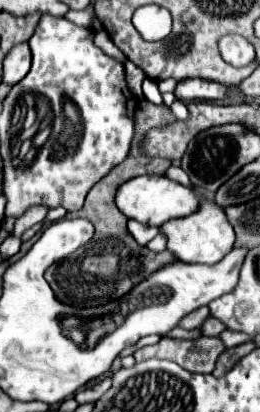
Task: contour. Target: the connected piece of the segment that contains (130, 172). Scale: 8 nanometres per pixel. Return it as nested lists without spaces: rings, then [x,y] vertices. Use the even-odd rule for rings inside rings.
[[[143,101],[139,105],[139,109],[135,111],[135,137],[131,141],[131,153],[127,155],[127,159],[123,163],[119,163],[115,169],[111,169],[111,173],[107,173],[107,177],[103,177],[103,181],[97,181],[91,187],[83,209],[77,211],[77,217],[89,217],[89,221],[95,225],[93,239],[89,243],[85,243],[83,247],[79,247],[75,253],[71,253],[67,259],[53,263],[45,273],[47,283],[51,285],[55,297],[61,303],[71,305],[71,307],[81,307],[81,309],[83,307],[99,307],[103,303],[115,301],[115,299],[123,297],[125,293],[129,293],[139,281],[143,281],[147,277],[147,273],[153,273],[161,265],[175,261],[173,253],[167,249],[161,253],[153,253],[147,247],[137,245],[127,231],[129,219],[115,205],[115,193],[117,193],[119,185],[123,185],[125,181],[139,177],[139,175],[165,175],[167,173],[167,169],[171,167],[171,161],[145,157],[145,155],[141,155],[139,145],[151,127],[161,127],[171,121],[175,121],[175,117],[171,115],[167,105],[153,105],[149,101]]]

